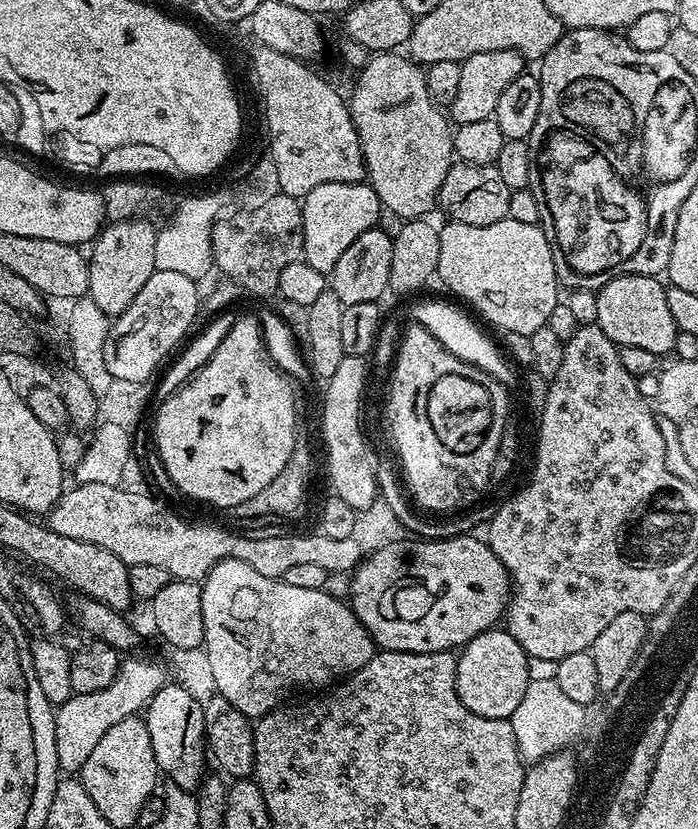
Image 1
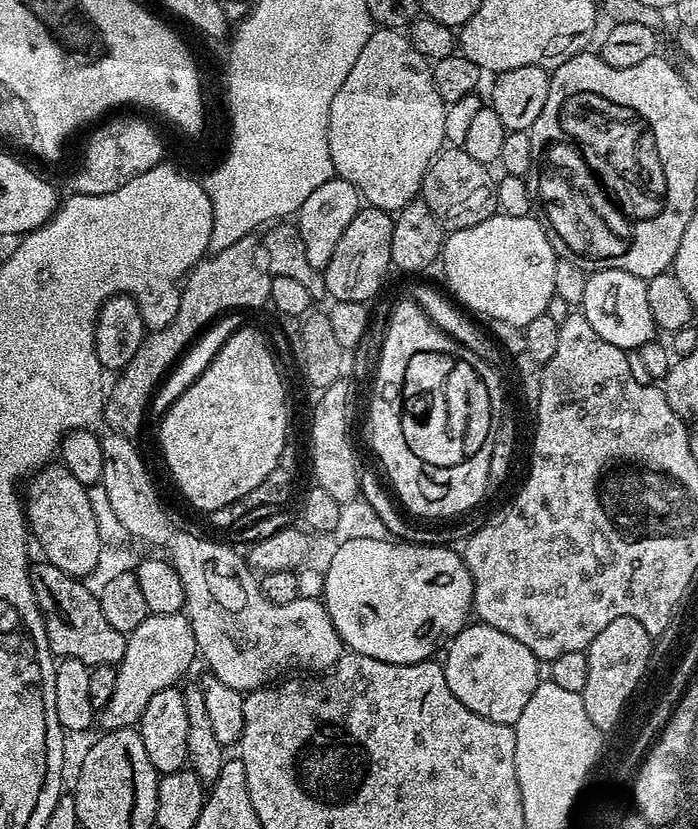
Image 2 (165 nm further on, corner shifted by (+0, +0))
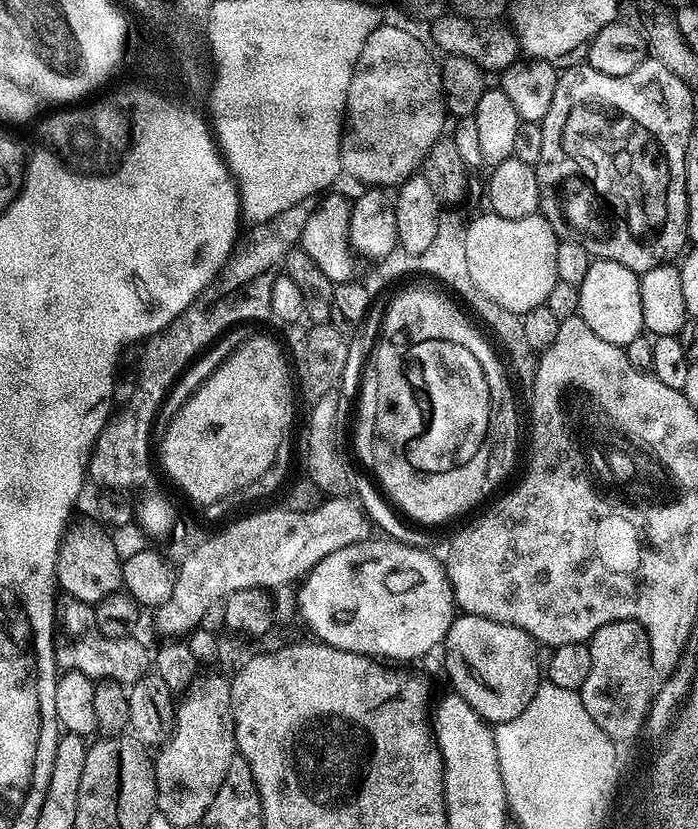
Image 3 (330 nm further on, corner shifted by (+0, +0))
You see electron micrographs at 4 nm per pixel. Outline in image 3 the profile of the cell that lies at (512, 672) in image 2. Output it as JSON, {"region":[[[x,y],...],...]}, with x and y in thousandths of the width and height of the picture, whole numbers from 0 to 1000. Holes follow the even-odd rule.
{"region":[[[659,741],[652,744],[633,778],[636,806],[652,838],[709,876],[741,866],[777,824],[777,801],[768,797],[771,778],[759,765],[702,745]]]}

